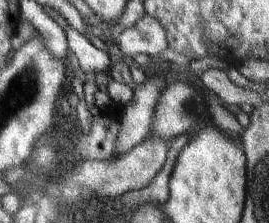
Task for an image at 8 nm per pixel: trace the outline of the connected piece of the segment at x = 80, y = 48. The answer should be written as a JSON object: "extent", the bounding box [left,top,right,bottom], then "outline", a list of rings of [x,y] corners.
{"extent":[65,26,111,74],"outline":[[[70,26],[65,30],[68,40],[69,53],[75,54],[79,60],[79,66],[84,73],[94,72],[101,74],[109,73],[107,67],[111,64],[108,53],[97,49],[85,36]]]}

